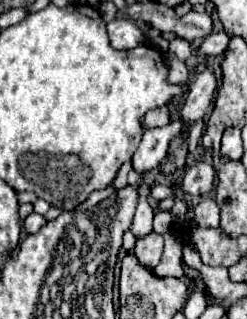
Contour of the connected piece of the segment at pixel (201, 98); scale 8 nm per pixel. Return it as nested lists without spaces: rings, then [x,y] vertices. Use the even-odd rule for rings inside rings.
[[[206,68],[202,74],[198,74],[198,78],[194,80],[188,96],[186,96],[186,102],[184,102],[184,108],[180,112],[180,118],[184,122],[196,122],[198,118],[204,116],[206,108],[210,106],[212,102],[212,96],[216,92],[216,74],[214,70]]]

